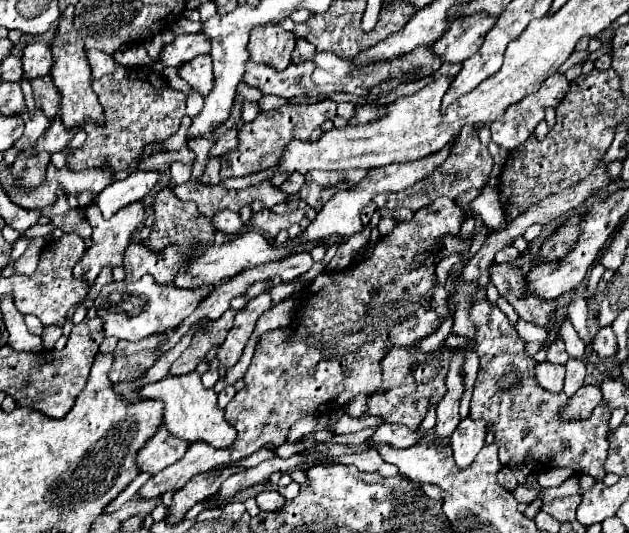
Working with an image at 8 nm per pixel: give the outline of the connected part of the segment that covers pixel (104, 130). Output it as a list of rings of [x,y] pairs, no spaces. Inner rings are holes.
[[[117,67],[113,73],[109,73],[109,77],[95,79],[93,91],[97,93],[99,103],[103,107],[105,125],[93,125],[91,121],[87,121],[83,125],[83,129],[87,131],[87,139],[81,149],[73,151],[67,157],[67,163],[73,171],[95,169],[97,165],[109,165],[115,173],[125,171],[139,157],[139,153],[145,145],[161,143],[161,141],[169,139],[171,135],[175,135],[181,125],[181,119],[185,115],[185,93],[175,91],[169,85],[165,85],[165,79],[153,67],[139,67],[139,69],[137,67]]]

